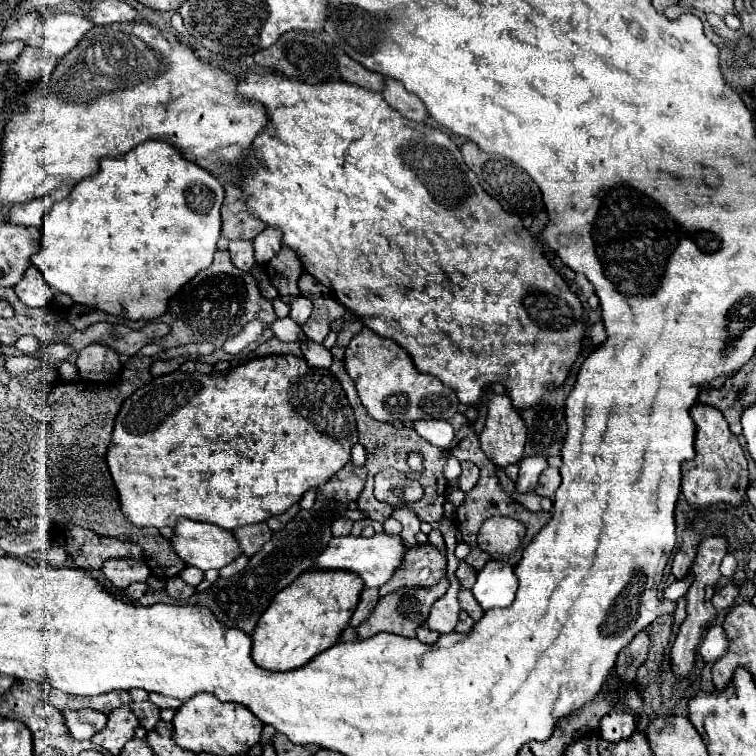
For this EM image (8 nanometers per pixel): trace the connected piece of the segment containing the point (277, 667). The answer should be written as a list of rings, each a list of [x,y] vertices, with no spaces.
[[[304,571],[284,591],[276,593],[252,633],[252,661],[266,671],[294,671],[332,647],[358,605],[364,583],[348,571]]]

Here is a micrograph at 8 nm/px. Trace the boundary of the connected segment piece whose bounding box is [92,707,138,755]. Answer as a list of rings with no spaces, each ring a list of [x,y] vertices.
[[[118,707],[116,711],[108,713],[106,727],[92,737],[92,743],[96,747],[106,749],[112,755],[120,755],[122,747],[134,737],[136,727],[138,727],[138,719],[130,711],[130,707]]]

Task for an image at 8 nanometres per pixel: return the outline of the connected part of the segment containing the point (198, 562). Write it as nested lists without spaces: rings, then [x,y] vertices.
[[[190,519],[176,523],[170,543],[186,565],[194,565],[202,571],[222,569],[242,553],[230,531]]]

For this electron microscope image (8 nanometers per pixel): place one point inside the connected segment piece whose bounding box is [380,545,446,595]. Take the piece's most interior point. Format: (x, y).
(425, 566)

